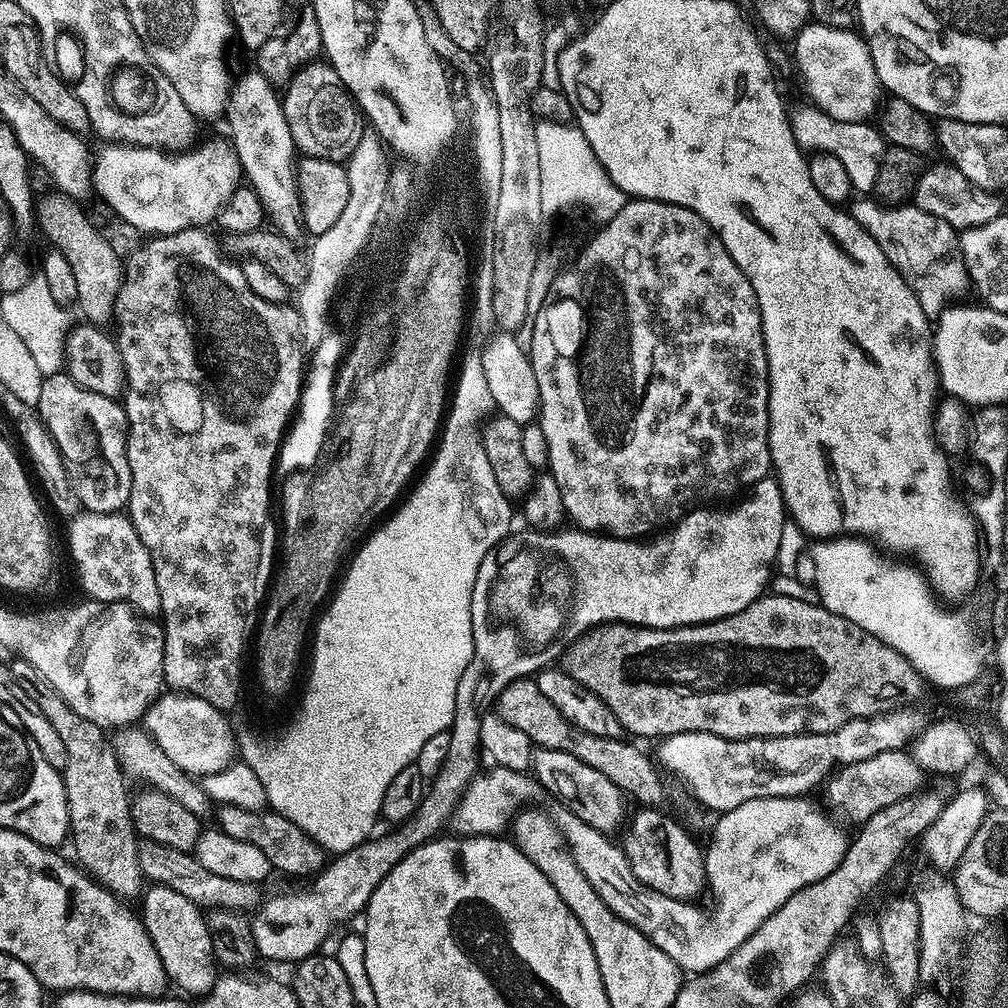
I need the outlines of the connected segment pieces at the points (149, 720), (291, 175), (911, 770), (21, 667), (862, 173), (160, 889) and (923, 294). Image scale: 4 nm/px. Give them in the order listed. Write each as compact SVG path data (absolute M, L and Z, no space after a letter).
M161 694L149 706L142 724L152 741L178 766L193 778L218 774L234 763L238 756L238 736L232 733L232 724L221 709L197 696Z
M249 70L241 80L239 77L233 83L232 93L228 96L227 120L228 128L232 131L230 141L237 152L238 162L241 163L243 179L258 194L264 207L265 217L270 221L271 227L283 237L295 238L294 236L302 232L299 190L296 188L298 153L294 146L294 138L290 138L290 126L286 126L281 97L277 94L274 86L266 82L266 78L261 72Z
M904 750L883 752L874 754L874 758L866 758L862 762L843 765L827 781L828 796L836 803L837 810L853 826L859 826L878 810L920 792L925 787L924 778L926 778L926 772L912 754Z
M16 658L11 661L10 667L14 678L18 678L18 686L22 686L38 710L46 714L50 726L54 726L54 731L66 745L66 766L62 769L62 775L68 799L70 845L76 851L75 859L79 867L113 896L139 897L146 877L140 871L138 833L132 822L133 801L124 785L126 777L116 758L113 741L104 737L107 736L105 729L76 714L30 661Z
M804 102L801 108L792 108L790 112L792 133L796 143L805 153L825 152L842 162L846 174L850 174L853 189L860 194L868 194L875 189L880 163L884 157L886 141L880 134L879 127L865 122L835 121L822 109L811 102Z
M164 884L149 887L143 893L143 900L142 919L146 934L150 934L150 942L154 942L158 958L162 958L162 966L169 981L195 998L207 996L217 982L218 965L212 945L212 931L208 929L208 921L200 905L182 898L182 894L170 890Z
M870 198L860 200L862 201L855 201L851 205L850 215L874 238L881 247L882 254L886 254L886 258L890 258L894 270L898 270L902 274L902 278L908 282L910 290L914 290L922 310L929 318L939 317L945 308L963 301L960 299L970 292L970 281L963 250L960 248L960 236L950 223L915 206L885 206Z

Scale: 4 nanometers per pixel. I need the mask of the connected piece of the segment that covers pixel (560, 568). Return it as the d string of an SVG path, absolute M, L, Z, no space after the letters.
M765 478L759 480L757 484L753 484L748 496L741 504L736 504L733 508L724 508L728 506L701 506L687 515L677 520L663 534L653 535L651 538L633 538L631 540L622 540L615 536L606 536L594 532L585 532L583 530L571 530L572 532L564 532L565 530L555 531L553 534L545 534L540 530L525 531L525 536L516 536L517 534L509 535L507 538L500 541L492 551L486 554L486 558L482 558L482 562L478 566L478 578L474 578L474 594L472 595L472 629L474 630L474 654L470 666L466 666L466 670L462 674L462 678L458 678L458 694L454 694L454 718L452 719L452 727L448 729L450 734L450 747L446 754L446 762L442 766L442 770L438 770L438 774L431 777L430 783L427 785L426 791L420 799L411 817L399 826L393 827L393 832L388 832L385 836L379 834L373 835L371 838L361 842L358 846L354 846L350 850L339 853L335 858L329 859L324 867L320 869L318 875L311 881L312 888L302 894L292 894L290 896L276 896L270 900L265 899L255 911L256 917L251 917L252 937L256 943L257 953L261 957L264 956L268 960L292 960L299 962L307 959L309 956L317 955L321 951L320 943L339 926L343 920L348 920L352 915L363 913L368 906L370 894L374 894L374 890L378 886L378 882L382 882L382 878L386 878L386 874L390 874L390 870L399 862L406 854L410 854L418 846L428 843L441 835L440 830L448 818L452 818L456 805L459 803L463 792L468 789L468 784L481 771L482 753L480 750L480 727L482 726L482 716L485 715L487 706L495 705L497 698L500 697L500 691L506 686L510 686L510 682L515 680L523 680L525 678L535 677L536 673L549 667L553 662L561 659L562 653L576 637L581 636L590 628L599 628L601 624L611 624L619 622L621 624L635 624L642 628L684 628L688 624L709 624L712 620L721 620L727 616L738 614L742 610L746 610L746 606L750 606L761 596L765 595L766 589L769 587L770 581L773 579L774 571L772 572L772 563L776 560L776 555L780 552L780 543L784 540L784 520L786 524L786 509L784 499L782 498L782 490L779 482L774 478Z

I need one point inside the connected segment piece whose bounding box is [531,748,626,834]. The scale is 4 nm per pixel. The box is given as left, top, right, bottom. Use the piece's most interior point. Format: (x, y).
(595, 800)

